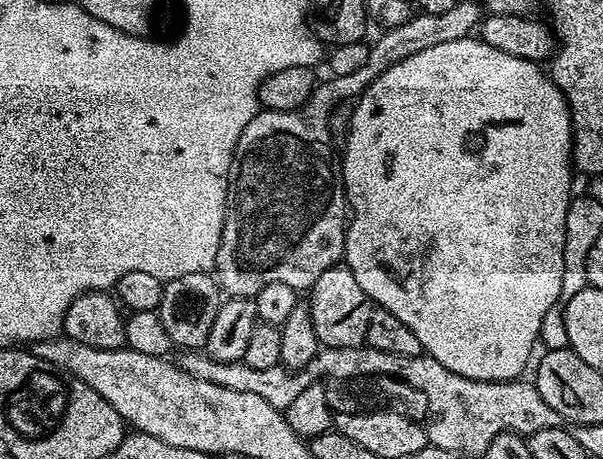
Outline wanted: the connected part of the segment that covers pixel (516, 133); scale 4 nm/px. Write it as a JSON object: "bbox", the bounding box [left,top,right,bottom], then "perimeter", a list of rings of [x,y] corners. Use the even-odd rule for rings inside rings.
{"bbox":[342,37,574,383],"perimeter":[[[469,37],[467,39],[455,39],[454,41],[445,41],[443,45],[430,45],[430,49],[422,49],[422,53],[414,53],[414,57],[406,57],[406,61],[398,61],[390,69],[386,69],[367,87],[363,95],[355,100],[353,117],[349,122],[347,138],[342,143],[342,178],[344,180],[344,193],[347,206],[350,208],[350,218],[346,223],[344,232],[344,258],[343,262],[352,270],[354,277],[358,277],[358,285],[362,285],[362,290],[372,299],[376,307],[384,307],[414,337],[418,337],[421,348],[427,354],[433,355],[446,369],[458,373],[462,377],[471,379],[490,379],[498,383],[504,383],[508,379],[519,379],[525,373],[524,366],[528,363],[528,358],[532,355],[532,350],[537,349],[540,330],[542,329],[542,319],[551,308],[560,303],[560,293],[562,291],[563,281],[563,241],[566,240],[566,215],[568,204],[574,198],[572,191],[572,175],[574,176],[574,164],[572,161],[572,114],[568,108],[568,102],[564,99],[564,94],[558,90],[553,83],[551,74],[544,71],[539,62],[514,57],[510,53],[502,53],[494,49],[494,45],[486,45],[478,37]]]}

